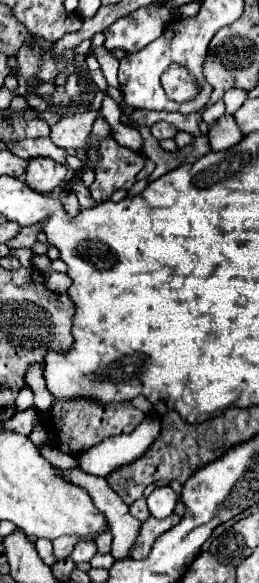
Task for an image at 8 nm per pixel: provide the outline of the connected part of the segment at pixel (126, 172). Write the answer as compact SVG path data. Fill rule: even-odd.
M98 117L94 121L94 127L92 127L92 133L88 137L88 143L84 149L77 150L77 157L80 159L83 165L90 167L94 171L94 183L90 185L90 195L94 201L106 201L110 199L110 195L118 189L130 189L134 183L136 183L136 175L138 171L144 167L144 155L138 153L138 151L132 151L132 149L126 149L126 147L120 147L112 137L108 137L108 129L110 125L104 121L104 117ZM91 145L97 145L100 152L100 160L96 163L92 163L87 158L88 149Z

